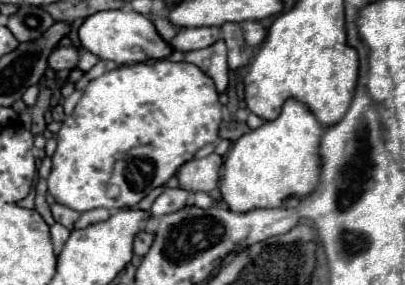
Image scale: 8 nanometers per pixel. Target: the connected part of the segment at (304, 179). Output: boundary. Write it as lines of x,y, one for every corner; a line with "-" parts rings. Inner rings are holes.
287,100
279,118
243,134
225,156
219,184
223,200
233,212
245,214
245,210
283,206
289,196
309,196
319,182
321,134
325,128
317,118
301,102

